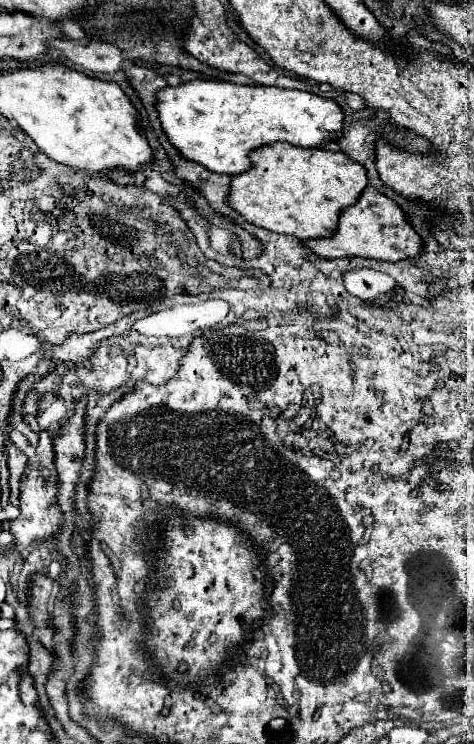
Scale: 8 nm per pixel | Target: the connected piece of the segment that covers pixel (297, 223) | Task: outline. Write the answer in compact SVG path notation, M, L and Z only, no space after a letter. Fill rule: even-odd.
M273 142L265 144L249 154L251 166L245 170L245 174L233 176L233 184L229 188L227 204L237 210L247 222L261 226L271 232L279 234L293 234L299 240L307 238L325 238L333 236L337 230L339 214L343 208L351 206L357 202L361 192L367 186L367 176L365 168L357 162L353 162L347 154L343 152L331 152L323 148L297 148L287 142Z

